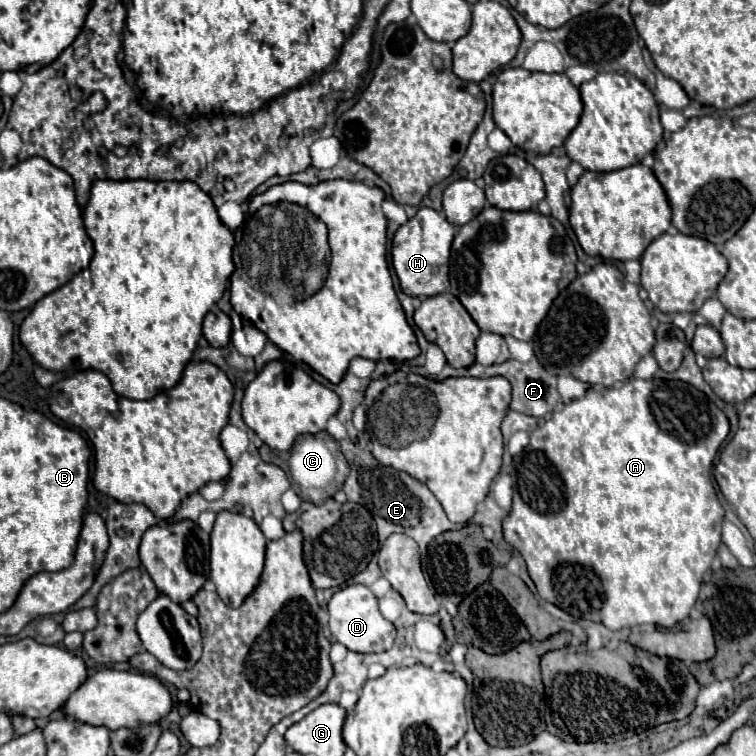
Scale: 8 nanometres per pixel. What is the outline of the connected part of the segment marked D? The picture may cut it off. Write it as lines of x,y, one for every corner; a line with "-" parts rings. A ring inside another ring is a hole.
352,584
342,590
338,590
330,602
328,602
328,612
330,612
330,622
328,628
334,634
334,638
344,644
352,652
384,652
392,648
396,640
396,628
392,622
388,622
380,610
378,610
378,600
372,594
372,590
364,584

